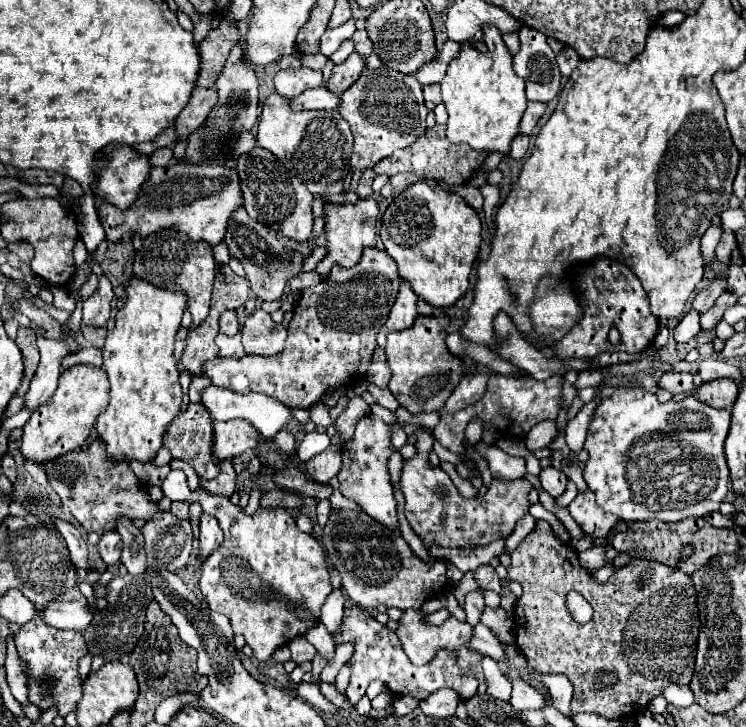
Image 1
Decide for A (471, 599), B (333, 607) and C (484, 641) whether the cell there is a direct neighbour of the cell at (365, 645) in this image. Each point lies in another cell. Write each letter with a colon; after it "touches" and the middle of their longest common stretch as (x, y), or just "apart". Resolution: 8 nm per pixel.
A: apart
B: touches (341, 621)
C: apart

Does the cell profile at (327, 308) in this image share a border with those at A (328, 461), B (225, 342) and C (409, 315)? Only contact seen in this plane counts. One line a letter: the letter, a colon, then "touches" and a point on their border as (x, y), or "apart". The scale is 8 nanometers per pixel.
A: apart
B: touches (232, 356)
C: touches (388, 314)

